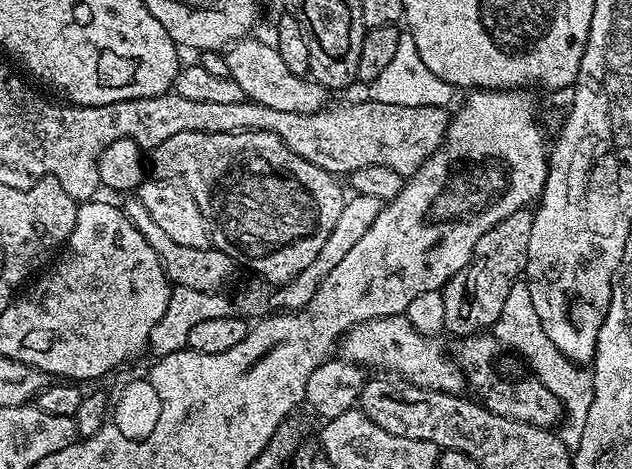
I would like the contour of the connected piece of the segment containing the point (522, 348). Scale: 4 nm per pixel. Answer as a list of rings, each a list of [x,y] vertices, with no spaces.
[[[518,280],[506,295],[505,306],[493,325],[492,332],[499,339],[501,348],[512,349],[518,353],[530,367],[529,372],[546,385],[562,403],[564,418],[559,426],[560,438],[570,451],[574,451],[581,442],[586,417],[593,402],[593,383],[591,372],[577,367],[564,357],[552,343],[549,336],[541,331],[538,313],[533,309],[533,299],[527,282]]]

